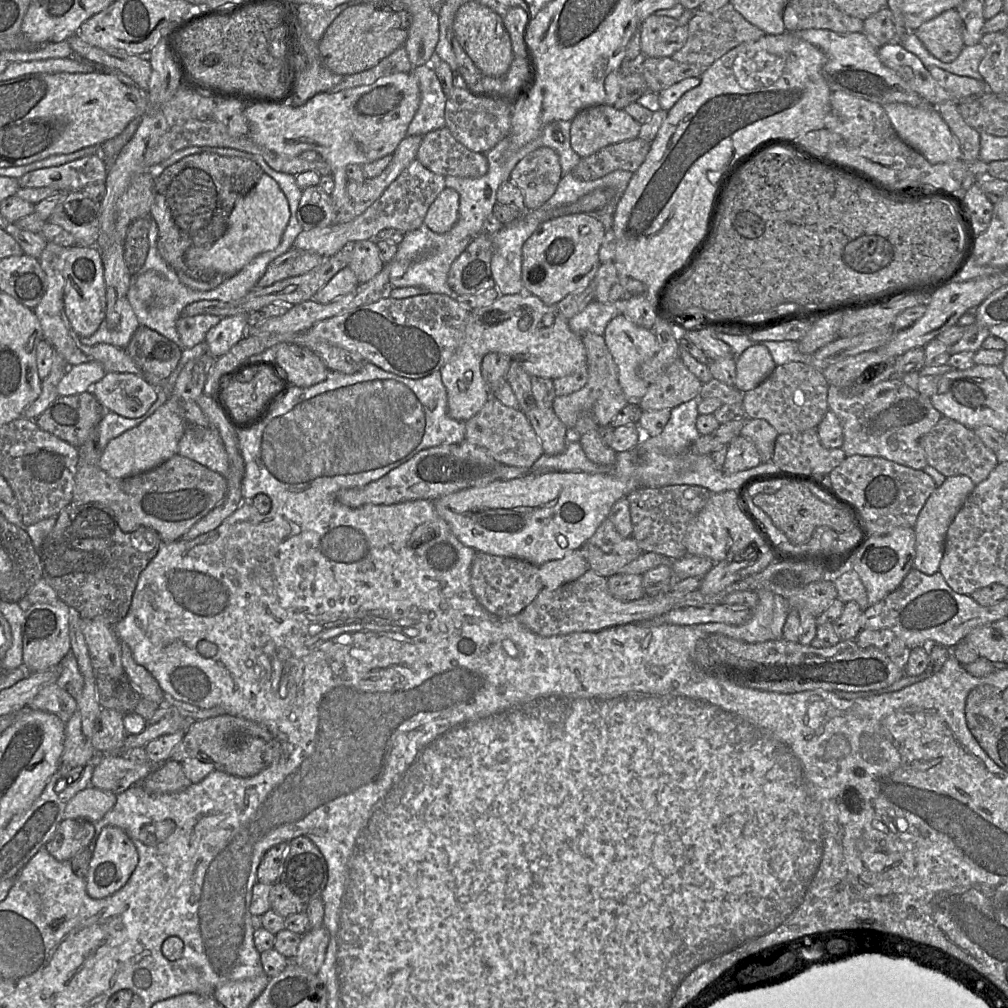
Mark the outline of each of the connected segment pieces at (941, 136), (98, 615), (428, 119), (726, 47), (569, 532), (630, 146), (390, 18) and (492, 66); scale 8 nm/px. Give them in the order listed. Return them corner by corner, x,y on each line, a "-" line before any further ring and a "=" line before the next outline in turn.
890,103
881,106
900,139
922,154
930,163
938,164
961,159
962,151
959,142
936,106
912,106
905,103
=
72,502
57,514
55,526
37,551
43,578
60,600
77,610
82,618
100,619
109,626
114,626
126,616
139,575
155,557
161,543
157,532
150,528
123,531
113,511
101,503
=
430,61
426,65
415,67
413,74
420,89
420,104
409,124
407,136
424,136
446,127
446,94
=
727,3
713,12
698,12
686,24
688,37
685,45
672,55
673,60
680,63
693,64
708,68
716,60
740,44
754,42
766,33
748,22
731,5
=
548,472
495,480
433,502
437,513
466,546
477,552
523,559
539,567
583,548
613,504
630,492
626,482
612,473
=
640,138
611,144
581,158
570,173
584,181
596,180
615,170
626,170
634,174
644,162
650,147
651,142
=
358,4
343,10
330,24
318,48
324,64
333,73
352,75
376,66
382,59
403,46
408,38
410,15
406,9
397,11
387,5
=
478,1
464,3
455,15
453,36
484,75
500,78
508,72
513,57
511,39
502,18
488,7

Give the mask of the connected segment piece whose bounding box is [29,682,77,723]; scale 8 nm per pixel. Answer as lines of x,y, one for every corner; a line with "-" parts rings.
57,682
44,687
29,707
57,715
67,723
77,710
76,700

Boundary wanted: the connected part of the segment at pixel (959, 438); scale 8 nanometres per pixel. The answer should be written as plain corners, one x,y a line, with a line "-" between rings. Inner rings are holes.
943,416
921,437
919,443
928,464
945,477
965,475
976,485
984,481
999,463
995,452
988,448
973,430
948,417

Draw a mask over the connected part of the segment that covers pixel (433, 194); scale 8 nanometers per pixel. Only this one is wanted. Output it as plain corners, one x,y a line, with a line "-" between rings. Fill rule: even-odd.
416,159
403,170
397,179
387,187
381,197
364,213
344,224
303,230
295,239
292,248
328,257
355,242
377,240
379,232
384,229
396,229
403,234
417,230
424,224
424,218
430,205
445,187
446,182
443,176
431,172

